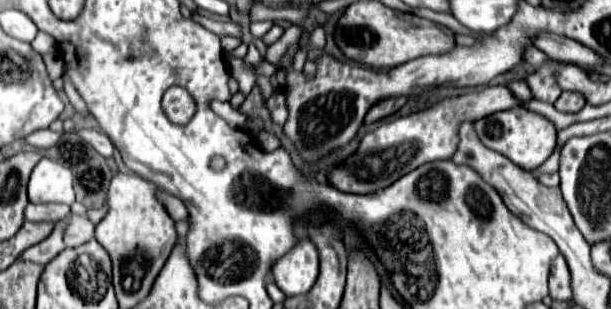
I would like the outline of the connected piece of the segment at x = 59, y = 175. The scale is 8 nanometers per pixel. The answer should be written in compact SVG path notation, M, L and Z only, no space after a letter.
M42 158L30 174L28 196L30 202L62 202L72 204L74 196L74 176L70 168L62 166L56 160Z

